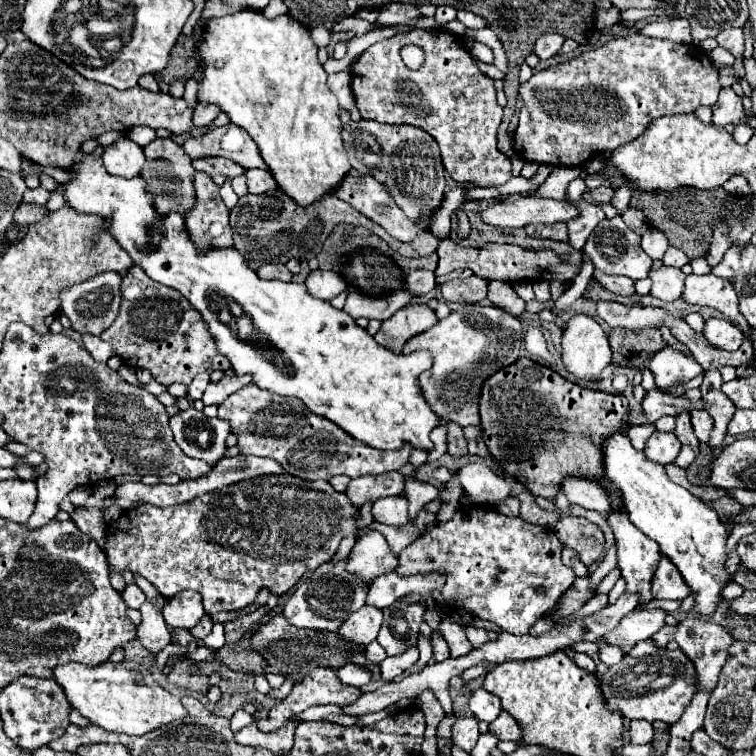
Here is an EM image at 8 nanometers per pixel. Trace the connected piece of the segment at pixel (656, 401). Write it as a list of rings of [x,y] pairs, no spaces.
[[[657,389],[647,391],[647,395],[643,399],[643,411],[649,421],[657,421],[663,415],[677,417],[681,413],[691,413],[695,409],[705,409],[705,401],[699,399],[697,403],[693,403],[685,395],[669,395],[669,393],[661,393]]]

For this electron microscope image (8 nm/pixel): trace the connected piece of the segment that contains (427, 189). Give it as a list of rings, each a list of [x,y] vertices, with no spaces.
[[[361,119],[349,127],[343,127],[341,135],[353,169],[383,183],[387,193],[395,199],[397,207],[411,221],[429,217],[441,205],[445,191],[445,169],[437,141],[431,139],[429,133],[409,125],[393,127]]]

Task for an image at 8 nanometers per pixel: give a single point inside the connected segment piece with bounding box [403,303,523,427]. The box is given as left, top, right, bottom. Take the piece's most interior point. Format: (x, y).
(475, 341)

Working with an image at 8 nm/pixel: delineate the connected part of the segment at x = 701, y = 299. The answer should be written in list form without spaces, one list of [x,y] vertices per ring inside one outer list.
[[[689,275],[685,279],[685,291],[681,299],[689,305],[711,307],[739,323],[747,335],[751,333],[751,325],[745,323],[737,311],[737,295],[733,295],[733,287],[715,275]]]

